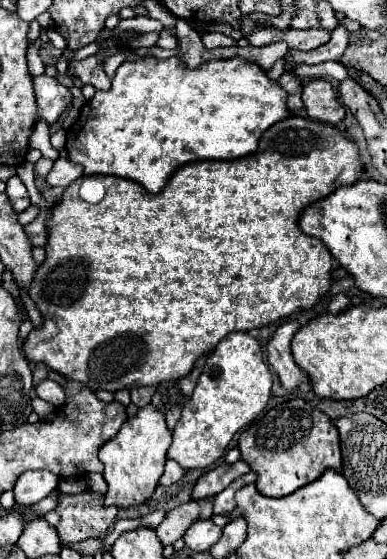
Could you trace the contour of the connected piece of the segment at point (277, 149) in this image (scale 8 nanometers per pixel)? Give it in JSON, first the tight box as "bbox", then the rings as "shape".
{"bbox":[22,115,362,393],"shape":[[[294,115],[294,117],[288,117],[288,119],[284,119],[284,121],[276,123],[276,125],[272,125],[272,127],[260,137],[258,149],[256,149],[252,155],[246,155],[246,157],[240,157],[240,159],[234,159],[234,161],[194,161],[194,163],[182,165],[182,167],[178,169],[178,173],[174,173],[174,175],[168,179],[166,187],[164,187],[158,195],[146,193],[144,187],[140,187],[140,185],[134,183],[134,181],[122,179],[122,177],[92,175],[77,179],[70,187],[66,187],[62,199],[52,207],[52,215],[50,215],[50,219],[48,219],[48,241],[46,241],[46,247],[44,247],[44,249],[46,249],[46,261],[38,267],[38,271],[36,271],[36,275],[34,275],[34,279],[32,279],[32,285],[30,285],[30,289],[28,289],[28,295],[30,295],[30,299],[36,303],[38,311],[42,313],[44,323],[42,323],[42,327],[34,327],[34,329],[30,331],[30,335],[24,339],[24,343],[22,343],[22,355],[24,355],[30,363],[34,363],[34,365],[36,365],[36,363],[44,363],[48,369],[52,369],[52,371],[56,371],[56,373],[60,373],[60,375],[64,375],[64,377],[68,377],[68,379],[72,379],[72,381],[84,383],[84,385],[86,385],[88,389],[92,389],[92,391],[106,389],[106,391],[112,391],[112,393],[114,393],[114,391],[118,391],[118,389],[132,389],[132,387],[144,387],[144,385],[158,385],[158,383],[162,383],[162,381],[182,379],[186,373],[192,371],[194,363],[196,363],[202,355],[208,355],[208,353],[220,343],[220,339],[224,339],[228,333],[232,333],[232,331],[250,331],[250,329],[258,329],[258,327],[276,323],[278,319],[284,319],[284,317],[288,317],[288,315],[292,315],[292,313],[296,313],[296,311],[300,311],[300,309],[312,309],[312,307],[320,301],[318,297],[324,297],[324,295],[328,293],[330,285],[332,285],[332,255],[330,255],[330,251],[326,249],[326,245],[324,245],[320,239],[308,237],[308,235],[304,235],[304,233],[300,231],[300,227],[298,227],[298,215],[302,213],[304,207],[312,205],[314,201],[324,199],[326,195],[330,195],[332,191],[340,189],[342,185],[352,185],[352,183],[356,183],[358,177],[360,177],[360,173],[362,173],[362,163],[360,163],[358,147],[356,147],[354,141],[348,141],[348,139],[342,135],[342,131],[340,131],[338,127],[334,127],[334,125],[328,125],[328,123],[320,123],[320,121],[314,121],[314,119],[306,119],[306,117]]]}

